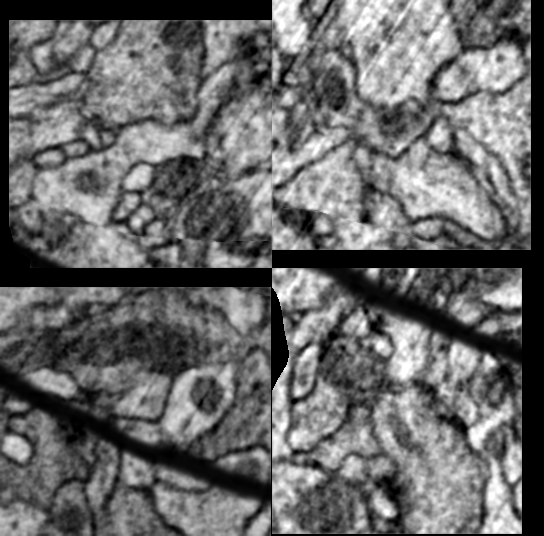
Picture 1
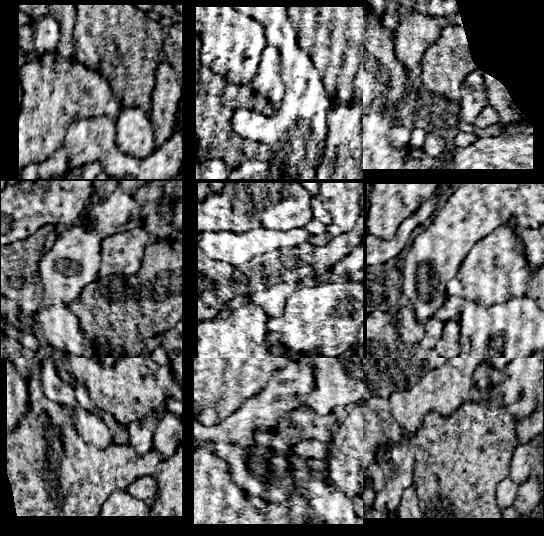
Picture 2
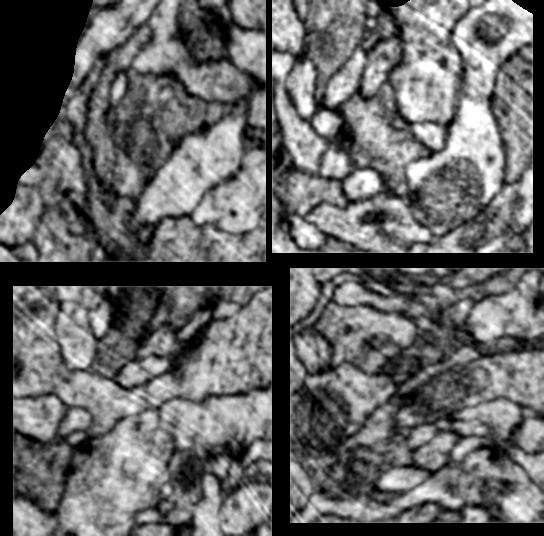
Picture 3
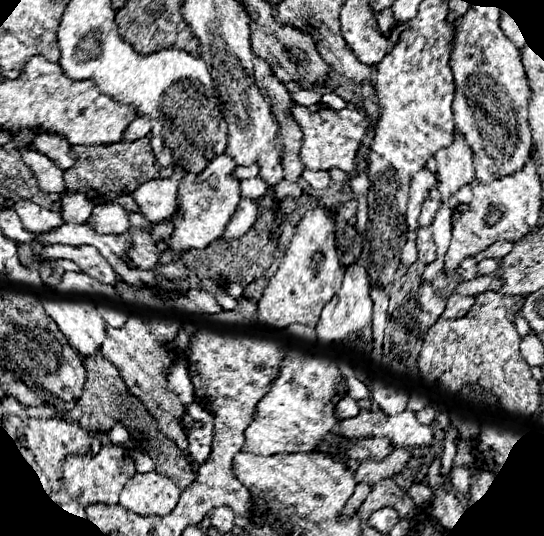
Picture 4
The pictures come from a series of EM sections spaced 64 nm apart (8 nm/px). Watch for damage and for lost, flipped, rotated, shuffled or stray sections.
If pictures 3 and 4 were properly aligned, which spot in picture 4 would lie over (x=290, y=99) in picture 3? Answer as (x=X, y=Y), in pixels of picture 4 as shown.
(x=41, y=228)

